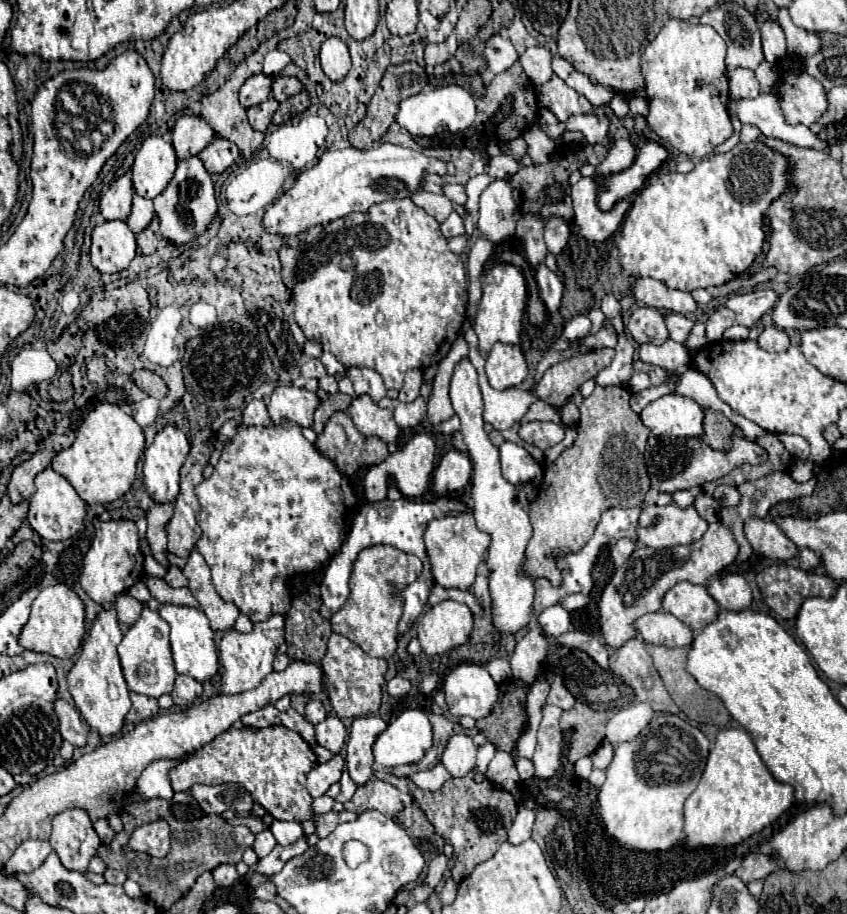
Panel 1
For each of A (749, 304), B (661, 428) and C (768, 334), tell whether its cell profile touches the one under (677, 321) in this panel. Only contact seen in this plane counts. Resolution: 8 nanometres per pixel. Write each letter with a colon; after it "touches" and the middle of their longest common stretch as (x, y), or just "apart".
A: apart
B: apart
C: apart

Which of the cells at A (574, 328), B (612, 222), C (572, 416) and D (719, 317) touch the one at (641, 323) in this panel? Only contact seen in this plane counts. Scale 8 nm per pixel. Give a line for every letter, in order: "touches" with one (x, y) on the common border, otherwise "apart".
A: apart
B: apart
C: apart
D: apart

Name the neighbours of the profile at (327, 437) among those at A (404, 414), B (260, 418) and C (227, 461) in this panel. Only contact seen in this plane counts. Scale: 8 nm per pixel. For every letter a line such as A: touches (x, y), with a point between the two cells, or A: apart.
A: apart
B: apart
C: touches (332, 462)

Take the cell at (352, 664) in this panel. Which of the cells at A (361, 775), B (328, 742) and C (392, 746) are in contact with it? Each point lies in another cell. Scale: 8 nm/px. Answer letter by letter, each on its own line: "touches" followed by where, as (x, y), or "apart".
A: touches (363, 715)
B: touches (339, 717)
C: apart

